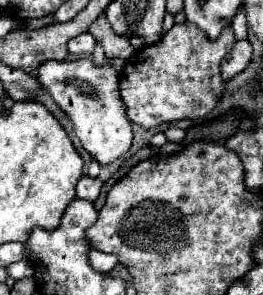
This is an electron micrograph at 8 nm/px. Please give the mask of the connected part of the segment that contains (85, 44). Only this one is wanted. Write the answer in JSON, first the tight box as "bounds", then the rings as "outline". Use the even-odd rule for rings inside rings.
{"bounds":[69,39,95,55],"outline":[[[71,39],[69,41],[69,53],[85,53],[91,55],[95,49],[95,41],[93,39]]]}

